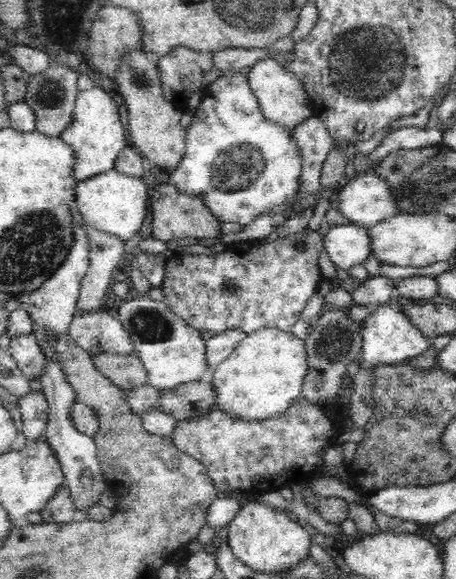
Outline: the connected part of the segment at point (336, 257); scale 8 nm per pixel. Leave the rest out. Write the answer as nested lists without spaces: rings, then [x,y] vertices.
[[[349,225],[333,226],[324,236],[325,249],[336,269],[346,274],[355,265],[363,265],[376,255],[376,245],[369,228]]]

